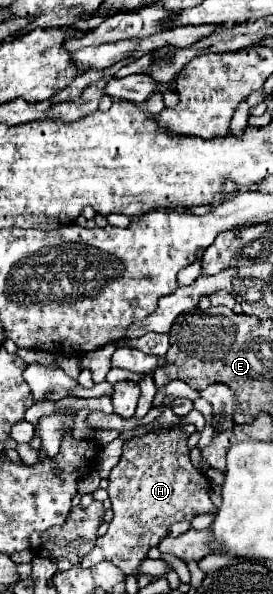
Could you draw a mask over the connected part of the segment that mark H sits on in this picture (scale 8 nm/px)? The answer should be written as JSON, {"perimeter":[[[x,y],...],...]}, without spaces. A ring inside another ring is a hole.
{"perimeter":[[[193,424],[173,426],[167,430],[149,432],[139,438],[131,438],[123,446],[123,456],[109,476],[109,500],[113,504],[115,518],[109,524],[109,532],[97,538],[95,548],[83,558],[81,566],[91,568],[103,560],[115,564],[123,574],[137,574],[137,566],[151,546],[157,546],[167,536],[167,528],[177,520],[191,520],[195,514],[207,514],[215,510],[209,490],[211,484],[189,460],[187,438],[195,432]]]}

